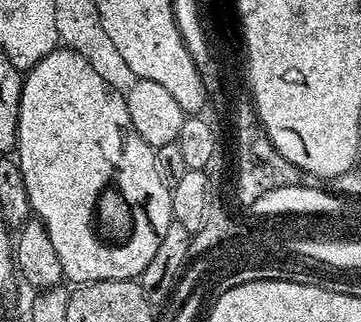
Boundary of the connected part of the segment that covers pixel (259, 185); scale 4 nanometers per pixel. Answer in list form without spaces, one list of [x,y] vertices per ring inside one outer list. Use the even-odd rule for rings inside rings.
[[[240,93],[234,103],[234,129],[236,131],[236,153],[238,155],[238,199],[248,207],[259,197],[265,195],[273,189],[290,186],[304,186],[310,189],[324,189],[328,181],[316,173],[302,170],[294,165],[292,161],[287,161],[282,153],[265,132],[265,127],[261,123],[260,115],[256,111],[255,103],[247,93]]]

